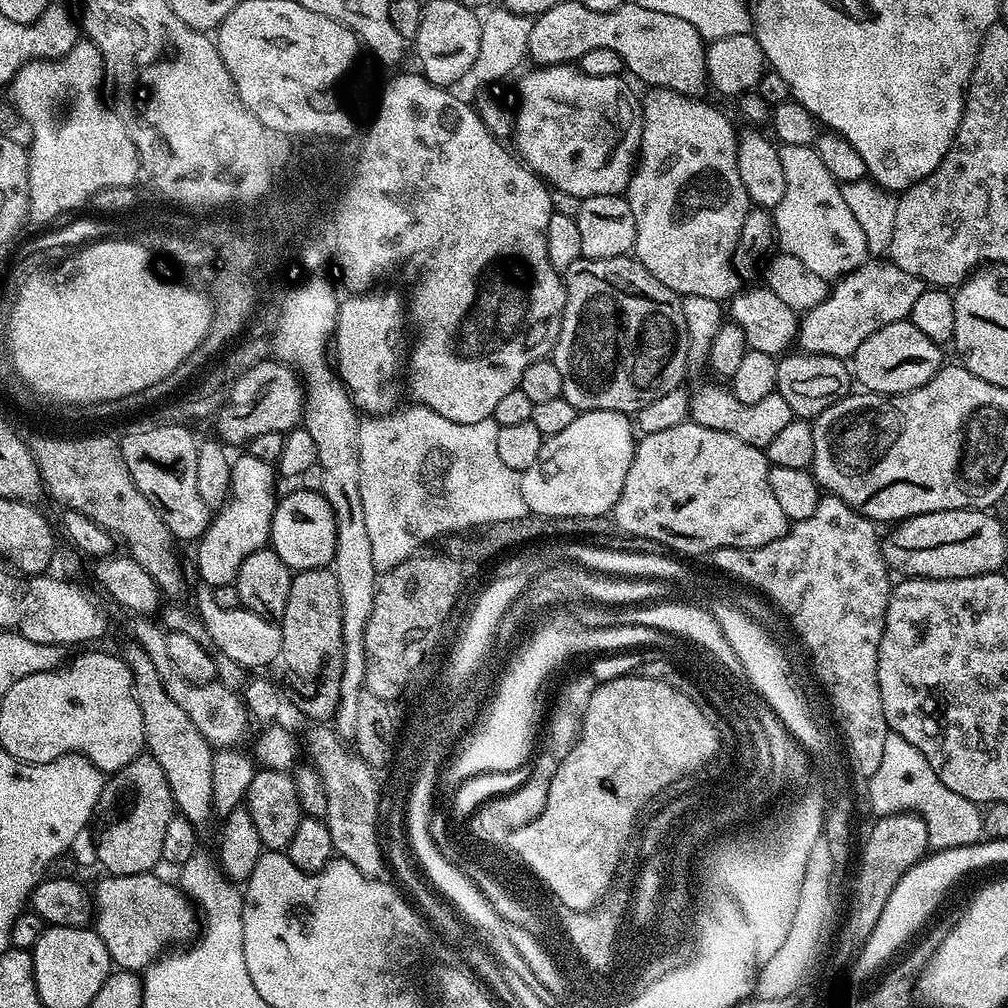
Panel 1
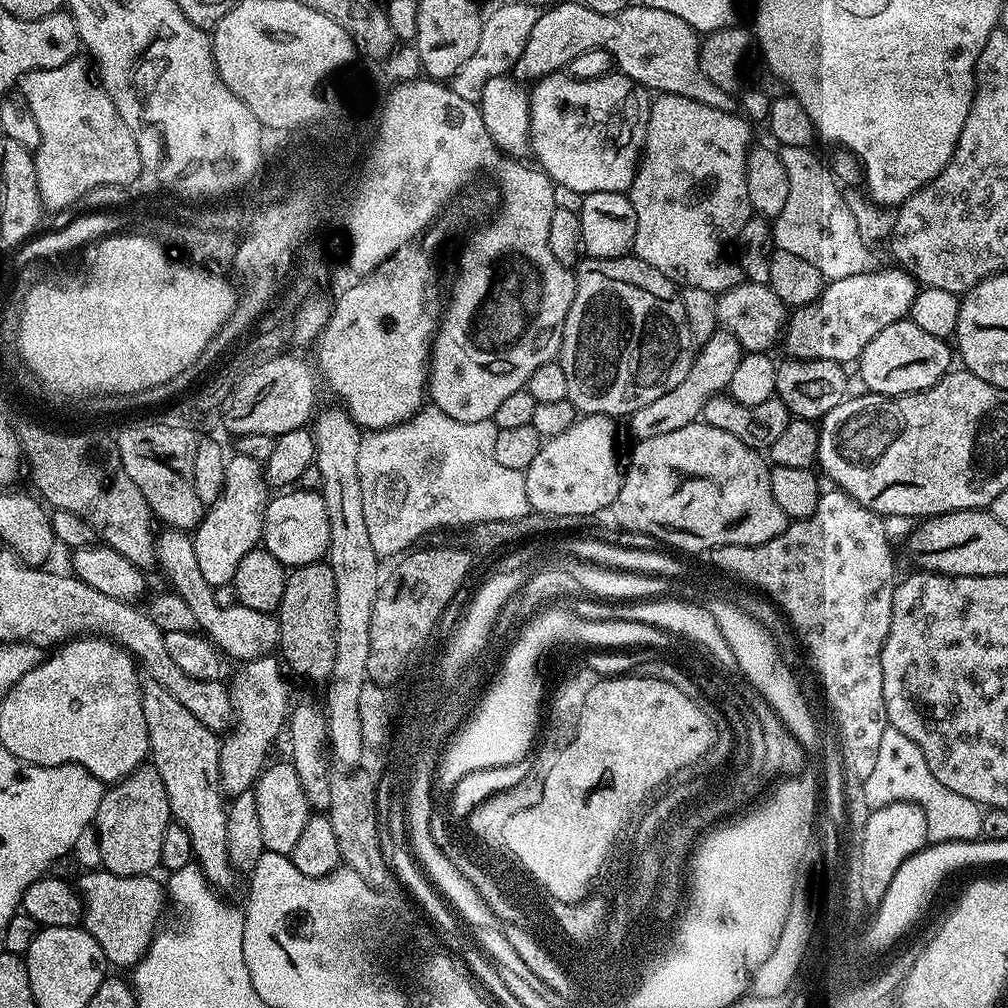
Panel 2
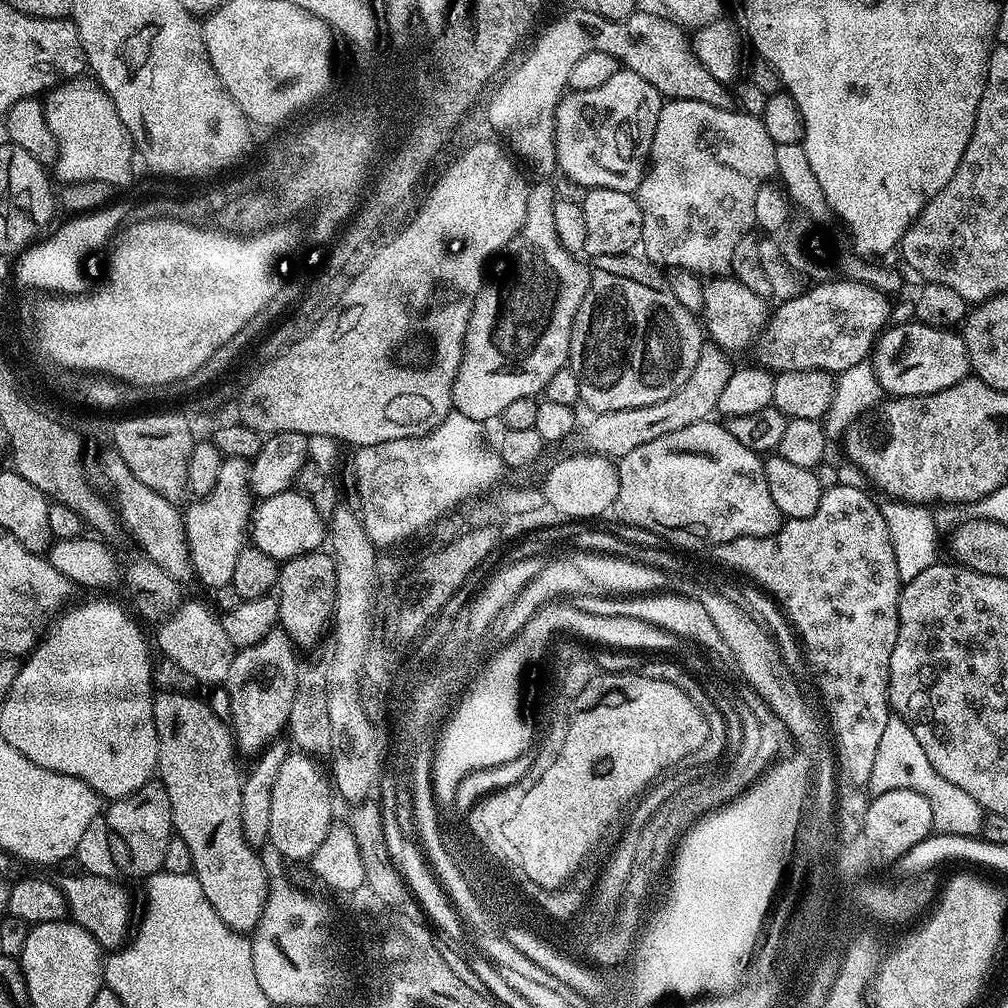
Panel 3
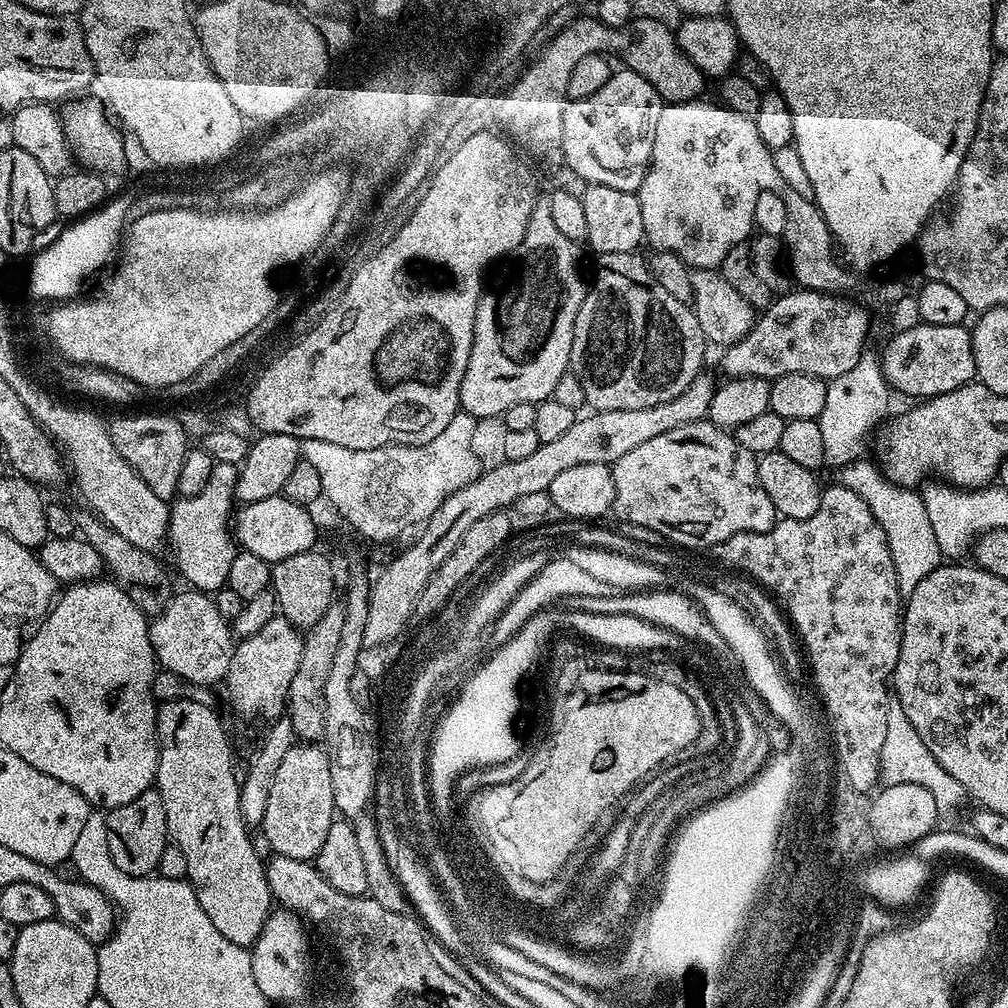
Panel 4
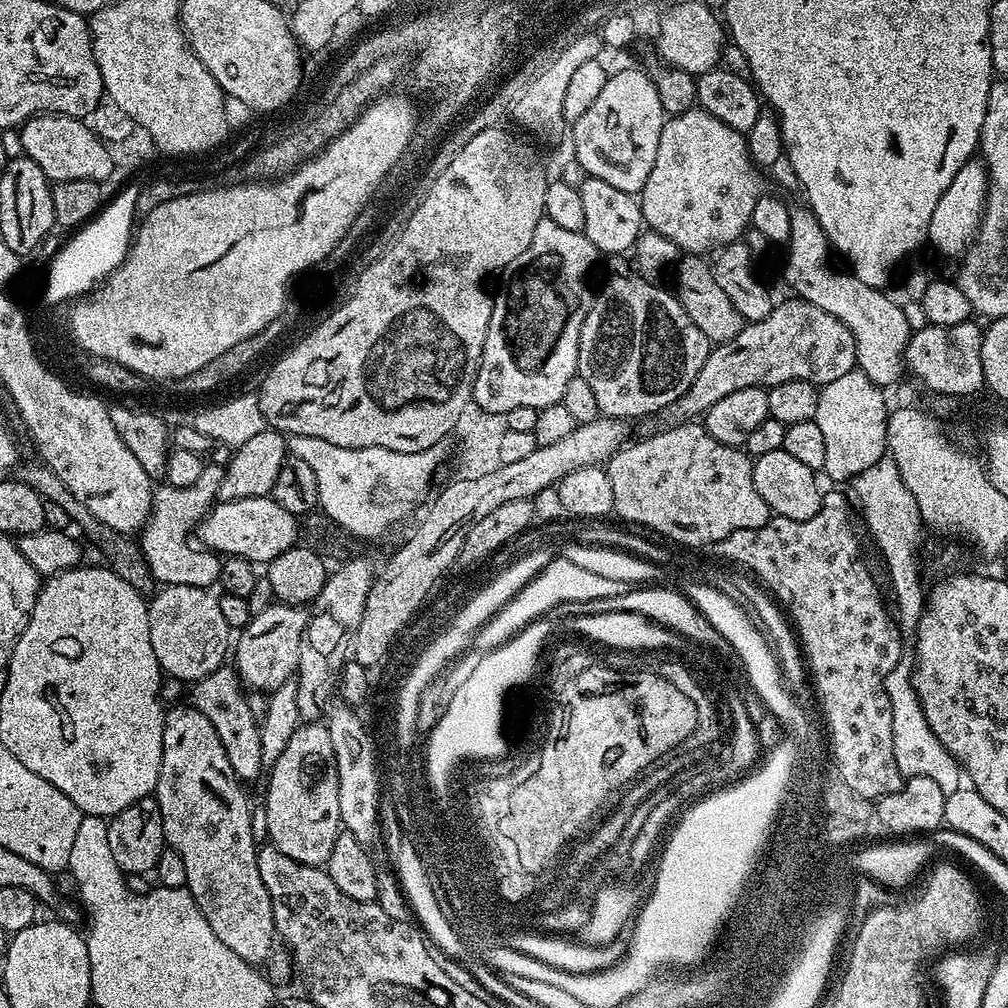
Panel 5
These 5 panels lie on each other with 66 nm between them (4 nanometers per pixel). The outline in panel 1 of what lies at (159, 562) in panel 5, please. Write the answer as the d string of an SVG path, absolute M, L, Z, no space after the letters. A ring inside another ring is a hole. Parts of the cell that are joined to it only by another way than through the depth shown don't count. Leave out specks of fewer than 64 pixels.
M247 454L232 460L228 501L213 515L196 548L196 568L207 587L214 589L233 583L246 558L254 550L265 547L272 535L272 519L276 509L278 472L273 465Z

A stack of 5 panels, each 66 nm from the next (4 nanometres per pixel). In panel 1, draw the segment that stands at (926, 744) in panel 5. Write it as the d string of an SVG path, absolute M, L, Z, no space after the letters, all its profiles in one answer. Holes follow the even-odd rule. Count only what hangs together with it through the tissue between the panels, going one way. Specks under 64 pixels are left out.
M890 734L886 738L886 746L882 749L882 762L878 770L866 782L868 800L871 811L877 817L889 816L892 812L915 812L926 822L929 841L936 842L948 832L947 843L954 848L981 843L986 832L986 820L981 809L962 794L954 794L954 790L946 790L942 786L942 778L930 770L930 762L906 738Z

